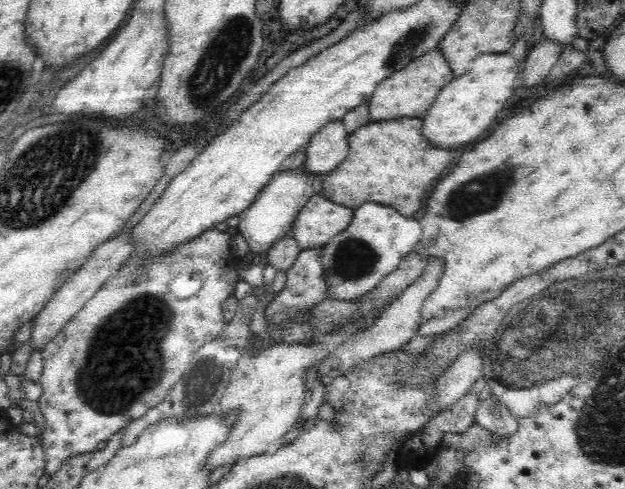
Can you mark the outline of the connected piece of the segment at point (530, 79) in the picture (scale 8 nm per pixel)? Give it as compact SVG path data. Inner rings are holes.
M542 39L529 51L524 63L521 64L523 65L521 79L524 89L537 85L543 77L546 77L553 70L559 56L564 51L559 45L559 43Z

